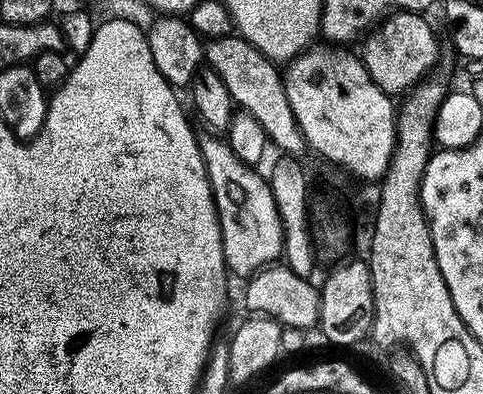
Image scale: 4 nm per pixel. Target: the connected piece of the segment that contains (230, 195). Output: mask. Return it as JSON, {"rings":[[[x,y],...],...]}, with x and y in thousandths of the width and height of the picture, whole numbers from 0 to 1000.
{"rings":[[[418,340],[412,360],[416,406],[424,414],[433,467],[441,482],[441,515],[449,525],[468,680],[480,695],[484,688],[491,698],[522,703],[551,678],[571,670],[590,635],[588,576],[555,452],[547,442],[538,444],[532,424],[516,424],[495,409],[474,360],[455,340]]]}

